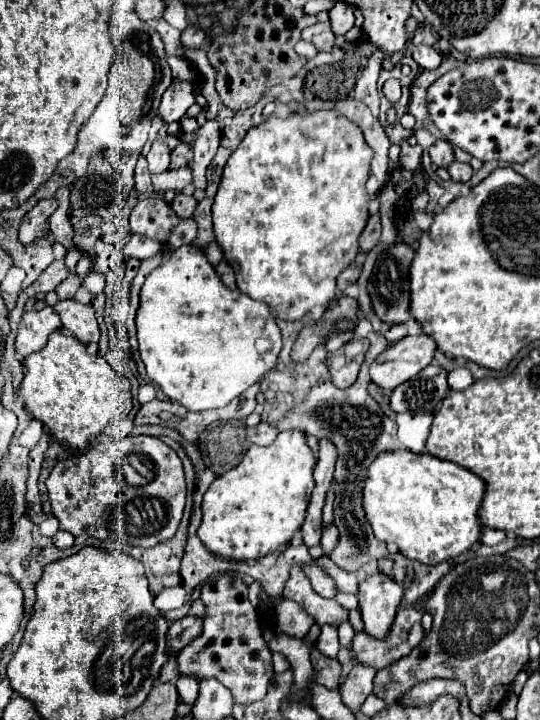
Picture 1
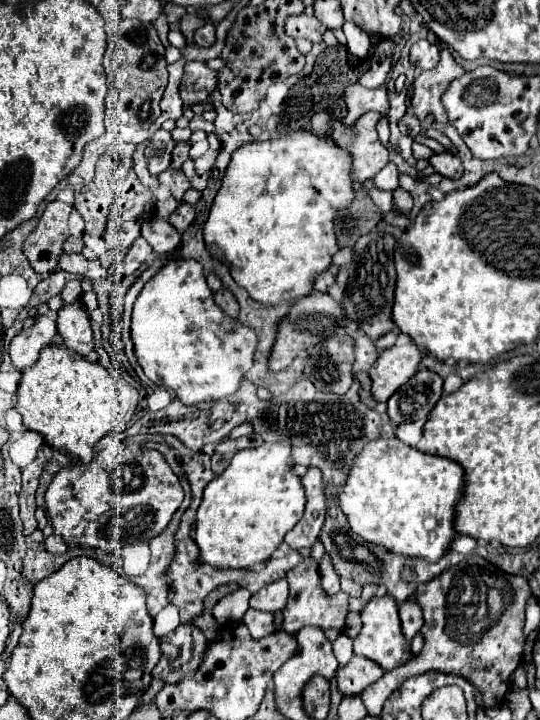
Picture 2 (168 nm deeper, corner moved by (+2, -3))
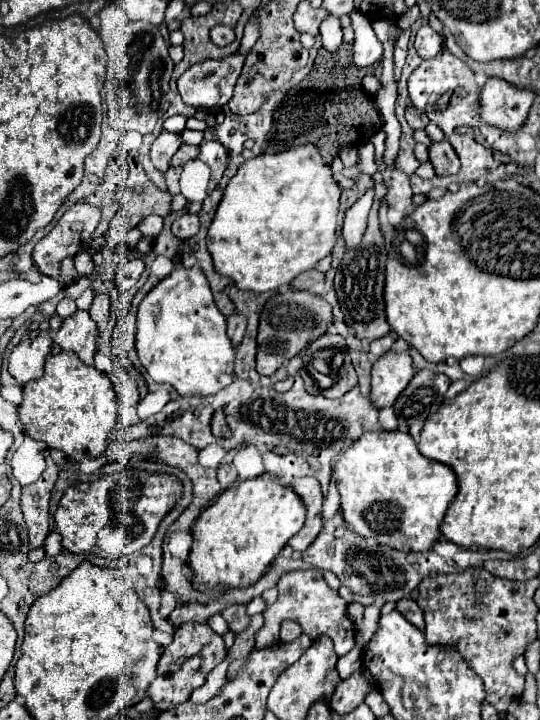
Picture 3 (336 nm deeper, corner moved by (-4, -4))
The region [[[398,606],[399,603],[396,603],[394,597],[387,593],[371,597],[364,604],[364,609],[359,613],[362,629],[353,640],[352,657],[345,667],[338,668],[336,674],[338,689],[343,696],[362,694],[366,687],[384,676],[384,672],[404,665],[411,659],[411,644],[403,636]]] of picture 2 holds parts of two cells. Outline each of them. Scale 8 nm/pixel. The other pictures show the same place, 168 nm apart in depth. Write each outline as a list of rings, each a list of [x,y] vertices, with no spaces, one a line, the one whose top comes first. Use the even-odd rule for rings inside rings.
[[[387,593],[369,598],[364,604],[364,609],[359,613],[362,618],[362,629],[353,640],[353,654],[375,661],[385,672],[406,664],[413,654],[411,644],[406,641],[401,630],[398,606],[399,603],[396,603],[394,597]]]
[[[352,654],[349,663],[337,670],[339,692],[343,696],[362,694],[366,687],[384,676],[384,672],[375,661]]]

